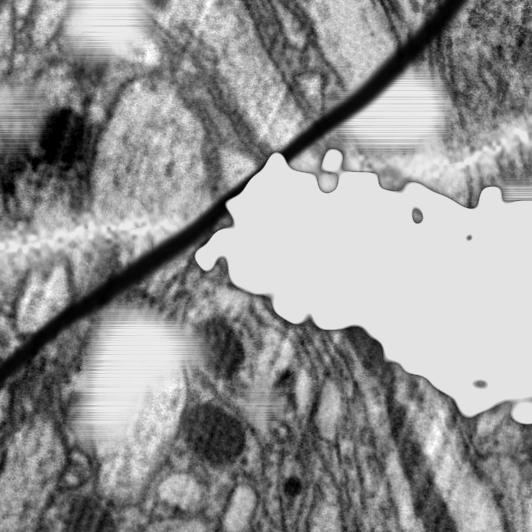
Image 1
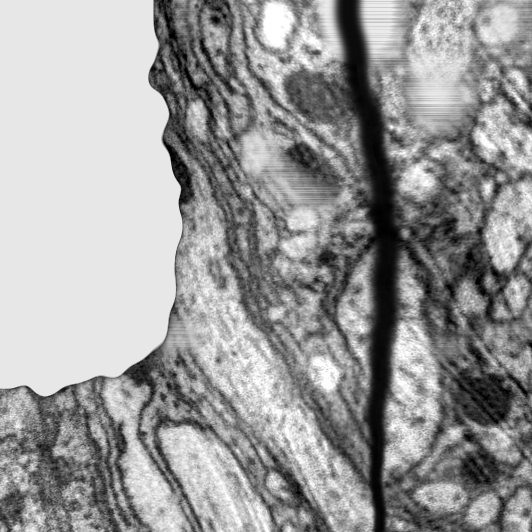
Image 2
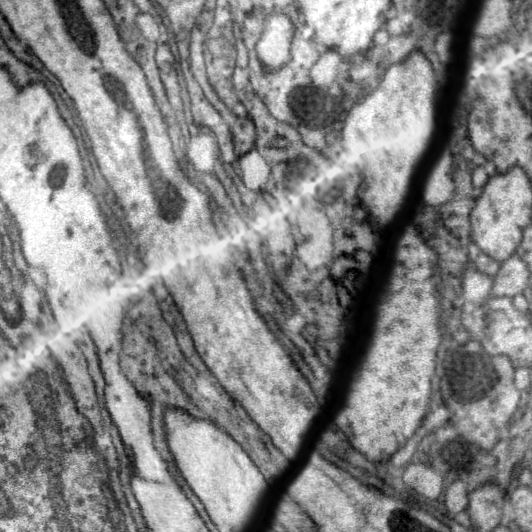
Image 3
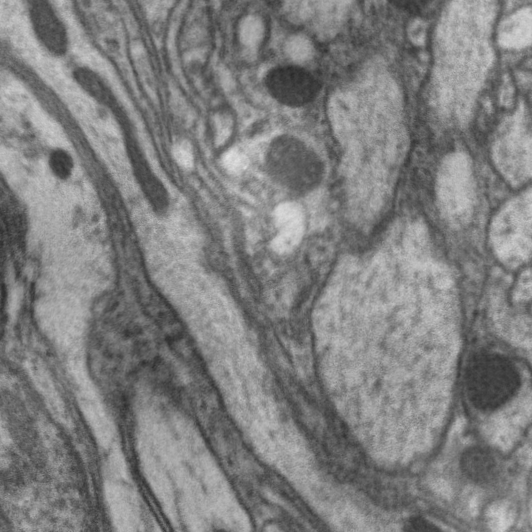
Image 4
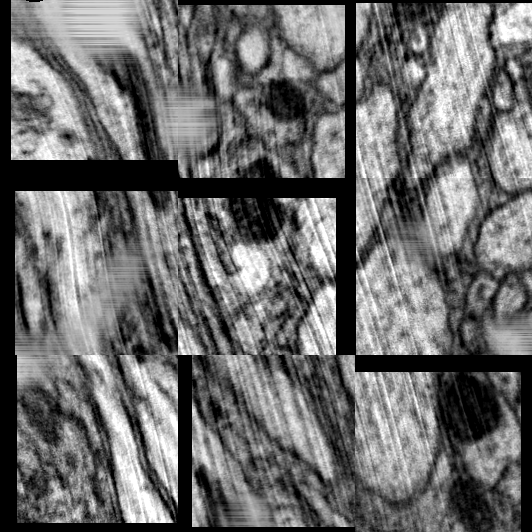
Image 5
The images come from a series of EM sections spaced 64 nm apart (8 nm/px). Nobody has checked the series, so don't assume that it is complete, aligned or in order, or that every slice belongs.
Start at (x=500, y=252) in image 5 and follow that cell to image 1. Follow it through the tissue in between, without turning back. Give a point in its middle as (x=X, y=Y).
(x=45, y=298)

